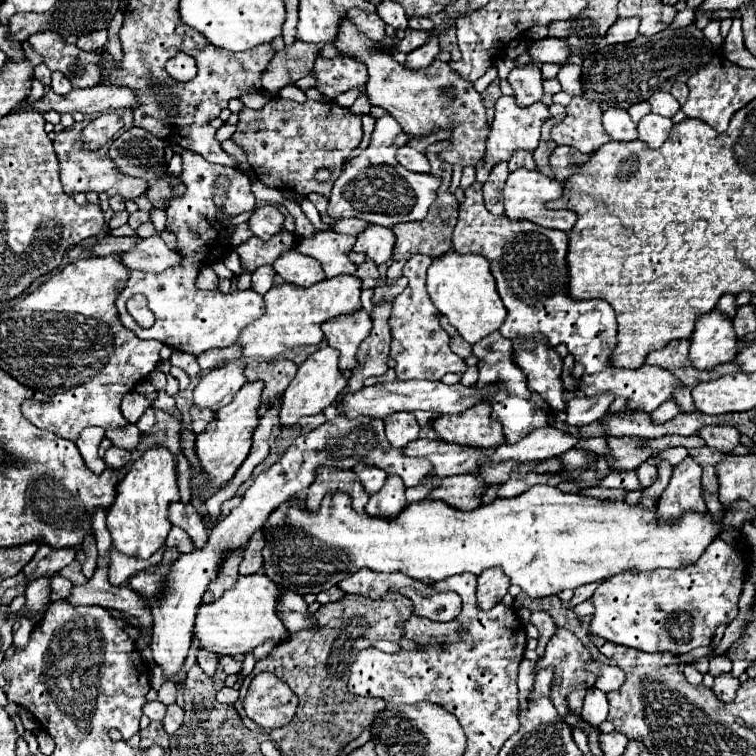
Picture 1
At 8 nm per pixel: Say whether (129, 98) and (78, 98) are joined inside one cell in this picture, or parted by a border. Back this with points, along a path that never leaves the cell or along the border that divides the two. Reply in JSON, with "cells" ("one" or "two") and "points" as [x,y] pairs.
{"cells":"one","points":[[103,95]]}

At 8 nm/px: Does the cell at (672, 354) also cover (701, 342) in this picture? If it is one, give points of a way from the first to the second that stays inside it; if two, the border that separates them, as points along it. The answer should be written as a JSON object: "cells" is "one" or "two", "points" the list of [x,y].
{"cells":"two","points":[[690,338],[691,346],[689,359],[695,369],[711,370],[714,369],[716,366],[727,364],[735,360]]}

